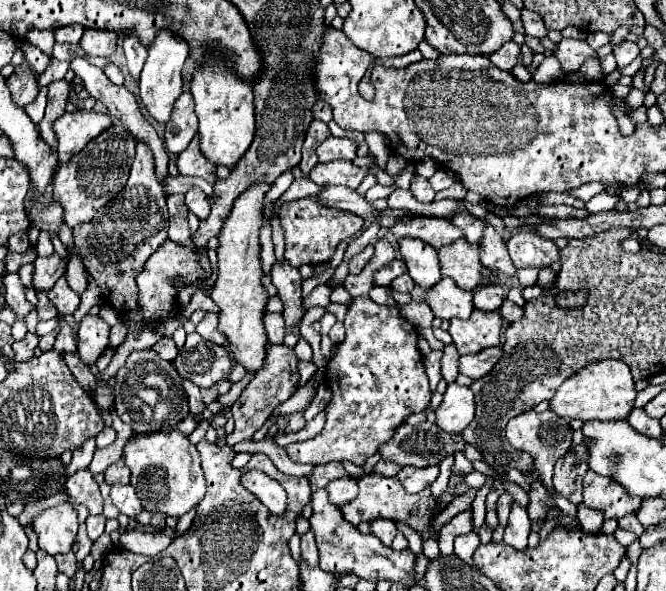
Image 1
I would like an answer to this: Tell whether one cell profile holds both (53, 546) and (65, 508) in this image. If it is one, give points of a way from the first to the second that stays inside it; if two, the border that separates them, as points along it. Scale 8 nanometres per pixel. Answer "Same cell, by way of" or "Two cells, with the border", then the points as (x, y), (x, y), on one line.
Same cell, by way of (59, 527)

